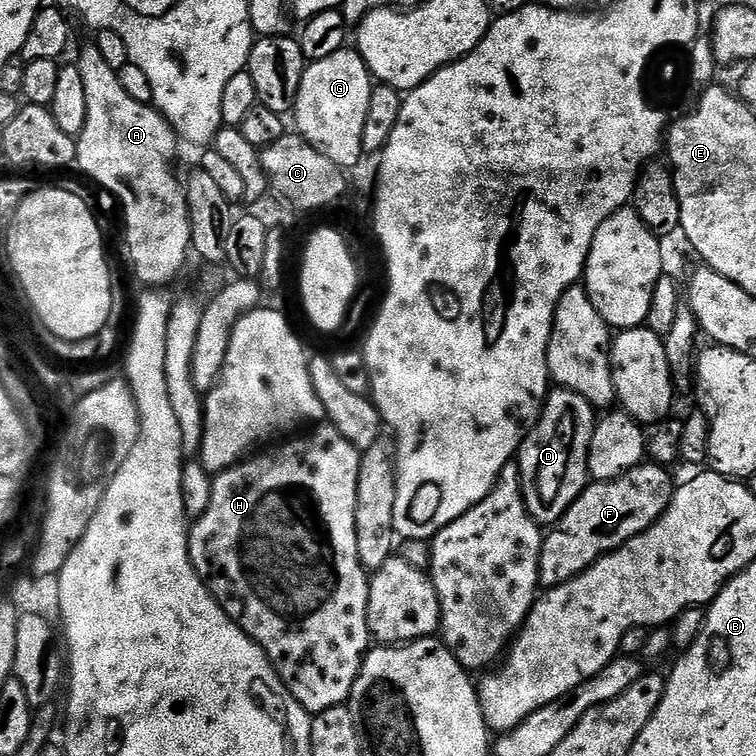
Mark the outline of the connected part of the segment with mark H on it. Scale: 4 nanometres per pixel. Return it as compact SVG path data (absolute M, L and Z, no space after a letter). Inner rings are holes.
M321 423L309 432L312 432L309 436L297 435L295 438L285 439L283 441L285 444L281 448L269 447L264 450L269 450L269 452L261 451L256 454L261 454L261 456L253 455L224 472L215 473L210 490L210 506L206 506L204 513L191 521L188 529L188 553L198 578L208 587L209 594L220 603L224 613L264 651L266 658L270 658L278 678L284 683L288 693L309 714L315 714L322 710L347 705L348 696L351 694L360 668L364 664L365 655L370 648L368 630L368 582L370 576L364 571L358 558L358 538L354 526L354 514L358 502L358 466L362 452L347 441L332 423Z

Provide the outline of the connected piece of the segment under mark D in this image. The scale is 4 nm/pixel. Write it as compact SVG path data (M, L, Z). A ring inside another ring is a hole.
M558 386L549 391L539 419L525 436L516 465L524 504L537 524L555 524L587 487L589 444L598 423L594 415L596 410L586 398Z

